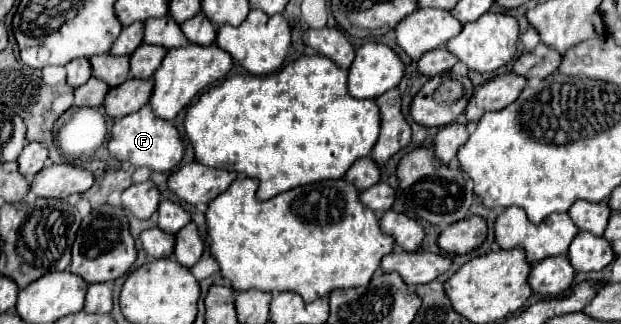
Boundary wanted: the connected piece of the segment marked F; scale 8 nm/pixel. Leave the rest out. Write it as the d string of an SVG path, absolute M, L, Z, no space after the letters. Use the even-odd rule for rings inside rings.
M149 104L129 116L117 118L113 124L113 130L111 130L111 140L107 146L109 146L109 152L115 158L119 158L121 162L129 160L137 168L147 166L157 172L173 170L175 166L179 166L179 162L185 156L185 144L181 140L181 134L177 132L177 128L169 120L157 118Z

